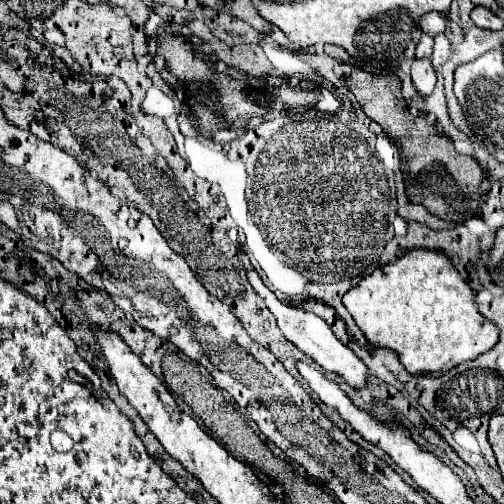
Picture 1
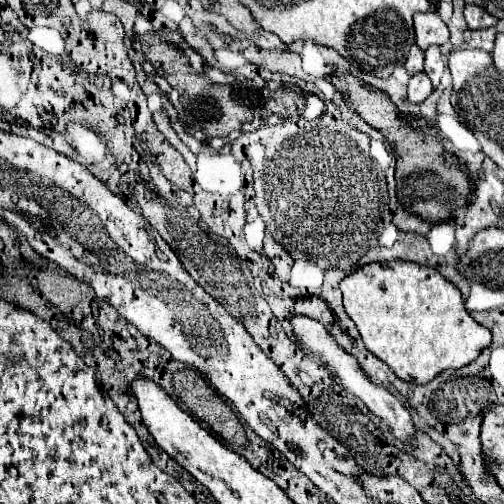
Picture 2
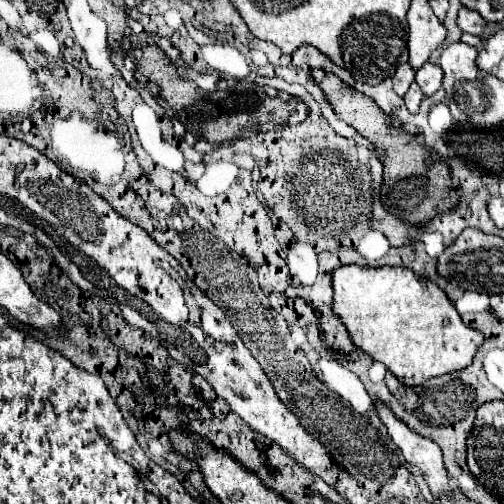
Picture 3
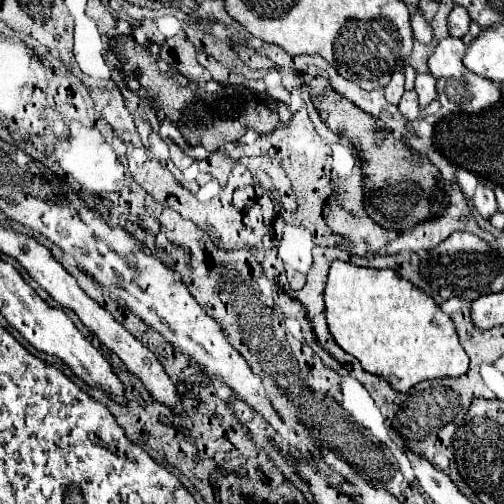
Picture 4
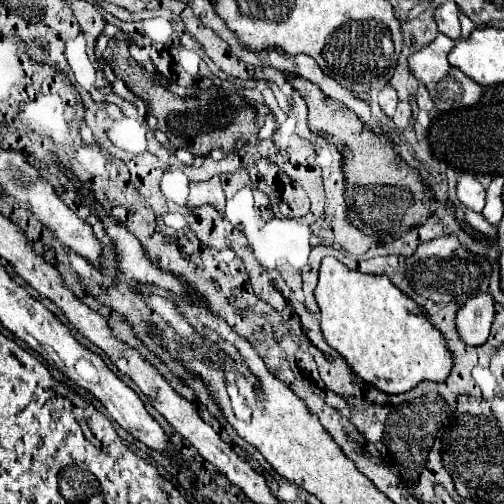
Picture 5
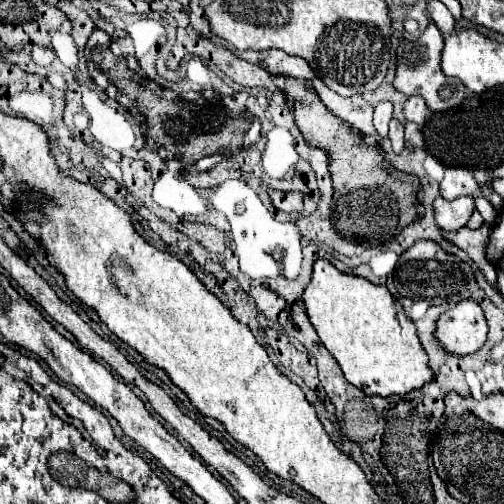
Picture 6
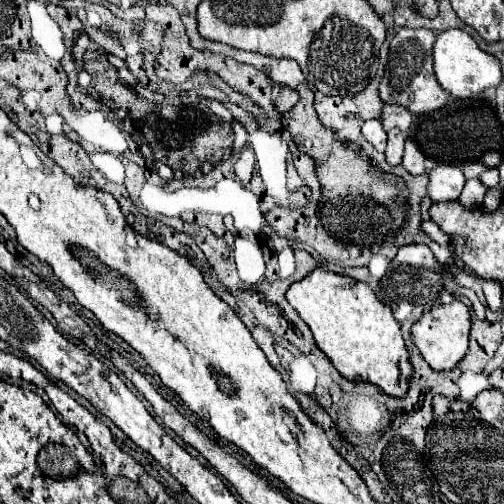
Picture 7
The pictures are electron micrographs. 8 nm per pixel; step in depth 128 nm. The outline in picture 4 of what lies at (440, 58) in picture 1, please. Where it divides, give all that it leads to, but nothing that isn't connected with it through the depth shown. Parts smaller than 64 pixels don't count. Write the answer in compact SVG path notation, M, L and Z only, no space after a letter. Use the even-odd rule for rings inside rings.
M416 74L416 94L418 104L424 110L432 100L436 100L436 80L432 80L432 74Z

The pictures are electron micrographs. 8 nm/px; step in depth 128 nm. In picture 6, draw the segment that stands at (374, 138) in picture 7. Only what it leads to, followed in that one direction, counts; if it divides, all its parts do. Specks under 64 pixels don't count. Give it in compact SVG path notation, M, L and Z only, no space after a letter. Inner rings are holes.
M380 102L374 110L374 128L378 136L388 138L388 122L392 120L392 104L390 102Z

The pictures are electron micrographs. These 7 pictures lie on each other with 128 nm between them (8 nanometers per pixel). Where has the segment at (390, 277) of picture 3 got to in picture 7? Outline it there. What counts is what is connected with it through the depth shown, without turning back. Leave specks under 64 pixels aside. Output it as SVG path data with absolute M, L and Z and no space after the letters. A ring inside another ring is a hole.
M316 268L288 288L286 300L312 330L316 346L346 380L372 382L394 398L402 398L408 392L412 366L408 364L400 324L392 318L392 310L374 296L368 284Z

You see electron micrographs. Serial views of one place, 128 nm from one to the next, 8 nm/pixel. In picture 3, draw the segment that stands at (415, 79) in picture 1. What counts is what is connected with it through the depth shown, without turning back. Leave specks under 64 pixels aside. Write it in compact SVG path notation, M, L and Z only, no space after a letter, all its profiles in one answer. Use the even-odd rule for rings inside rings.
M412 84L412 86L408 88L408 92L404 94L404 102L406 102L406 108L408 108L410 114L416 114L416 112L418 112L422 98L424 98L424 94L420 92L420 88L418 88L416 84Z

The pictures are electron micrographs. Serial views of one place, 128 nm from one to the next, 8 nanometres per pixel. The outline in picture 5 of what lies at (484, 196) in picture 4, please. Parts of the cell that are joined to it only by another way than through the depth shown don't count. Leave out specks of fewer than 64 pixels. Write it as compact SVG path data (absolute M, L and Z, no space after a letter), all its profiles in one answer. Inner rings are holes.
M460 174L458 176L458 182L456 182L456 196L458 196L458 200L466 206L466 208L470 208L470 210L474 210L474 212L482 212L482 208L484 208L484 196L486 196L486 190L484 190L484 186L472 176L472 174Z

